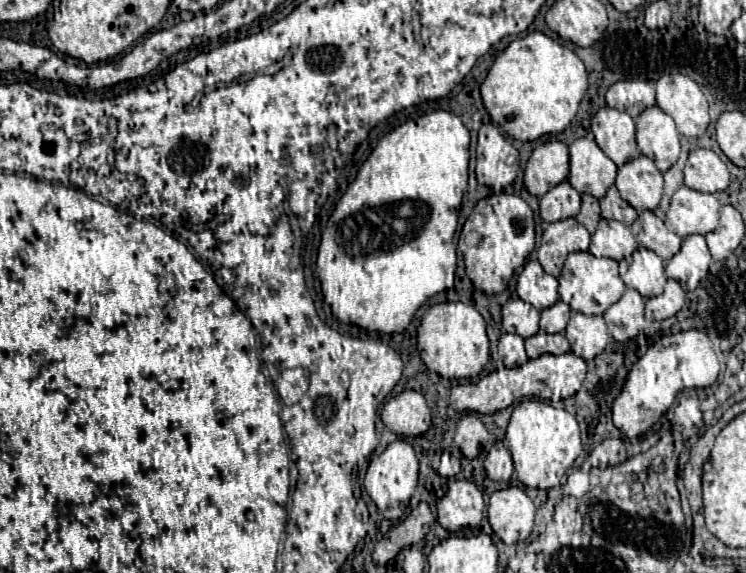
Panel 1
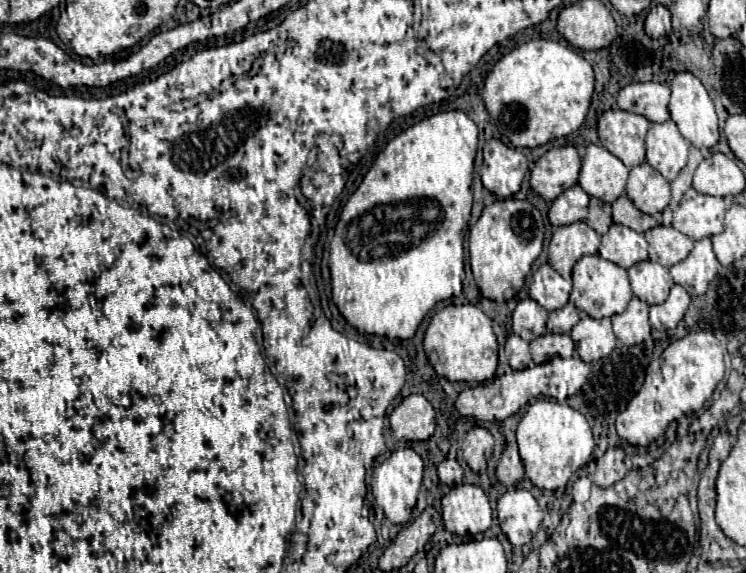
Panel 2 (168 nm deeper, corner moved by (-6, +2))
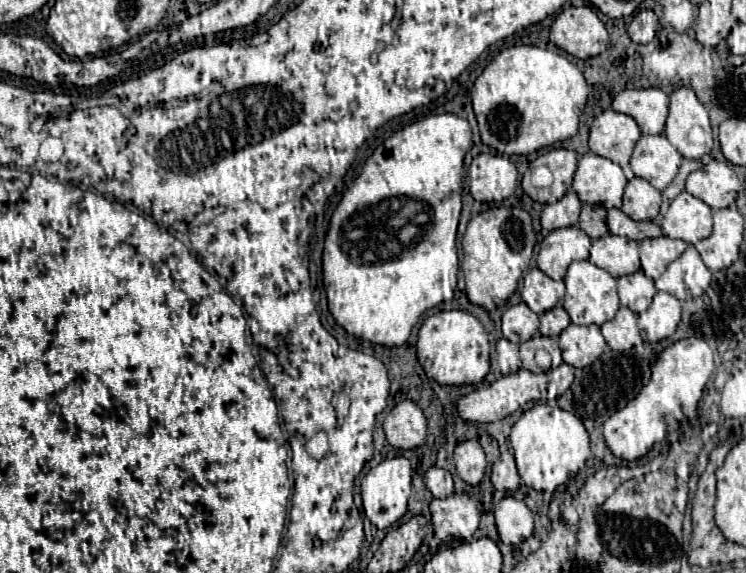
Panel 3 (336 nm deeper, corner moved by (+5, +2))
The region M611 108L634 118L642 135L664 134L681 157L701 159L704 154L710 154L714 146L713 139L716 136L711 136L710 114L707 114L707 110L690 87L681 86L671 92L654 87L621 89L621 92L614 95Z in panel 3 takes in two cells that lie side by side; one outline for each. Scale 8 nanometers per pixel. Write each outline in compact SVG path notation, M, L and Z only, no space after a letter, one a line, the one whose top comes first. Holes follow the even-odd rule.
M681 86L669 92L664 135L681 157L701 159L713 148L709 115L692 88Z
M626 88L614 95L611 108L634 118L642 135L659 135L664 134L669 97L662 88Z

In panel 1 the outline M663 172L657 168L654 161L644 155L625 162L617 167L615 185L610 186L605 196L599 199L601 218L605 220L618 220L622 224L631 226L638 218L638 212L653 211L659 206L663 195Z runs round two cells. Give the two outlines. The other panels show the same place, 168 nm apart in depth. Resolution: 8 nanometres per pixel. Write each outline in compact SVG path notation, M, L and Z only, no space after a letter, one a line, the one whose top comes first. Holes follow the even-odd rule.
M644 155L617 167L615 185L621 198L638 212L653 211L663 195L663 172Z
M616 185L610 186L605 196L599 199L599 206L601 208L601 218L605 220L618 220L622 224L631 226L638 218L638 211L621 198Z

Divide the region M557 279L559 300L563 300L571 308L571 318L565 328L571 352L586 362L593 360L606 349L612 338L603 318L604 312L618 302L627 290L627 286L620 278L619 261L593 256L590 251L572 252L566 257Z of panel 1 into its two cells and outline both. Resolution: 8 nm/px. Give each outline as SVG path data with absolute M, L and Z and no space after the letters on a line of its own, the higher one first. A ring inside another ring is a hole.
M590 251L569 254L557 279L559 282L559 300L563 300L568 304L571 311L581 312L581 314L587 316L604 315L604 312L612 304L618 302L627 290L627 286L620 278L619 261L612 260L612 258L593 256Z
M571 311L565 335L571 346L571 352L584 361L593 360L612 338L603 315L587 316Z

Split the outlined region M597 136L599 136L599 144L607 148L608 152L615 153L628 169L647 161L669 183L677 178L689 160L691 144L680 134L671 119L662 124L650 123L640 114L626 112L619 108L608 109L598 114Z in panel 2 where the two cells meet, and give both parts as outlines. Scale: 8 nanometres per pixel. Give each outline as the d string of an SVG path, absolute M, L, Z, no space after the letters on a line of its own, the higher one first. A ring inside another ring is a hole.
M619 108L598 114L597 136L599 144L615 153L628 169L643 164L647 158L645 139L650 121L640 114Z
M674 121L651 123L645 139L645 161L669 183L677 178L689 160L691 144L680 134Z

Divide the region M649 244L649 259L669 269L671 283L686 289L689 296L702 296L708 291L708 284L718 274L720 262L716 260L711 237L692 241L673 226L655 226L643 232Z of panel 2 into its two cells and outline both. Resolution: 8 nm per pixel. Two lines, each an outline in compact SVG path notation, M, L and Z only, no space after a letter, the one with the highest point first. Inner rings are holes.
M655 226L643 232L643 236L649 244L649 259L668 269L685 260L695 246L695 241L673 226Z
M711 237L695 241L688 257L670 267L671 283L685 288L689 296L702 296L718 274L720 262L716 259Z

